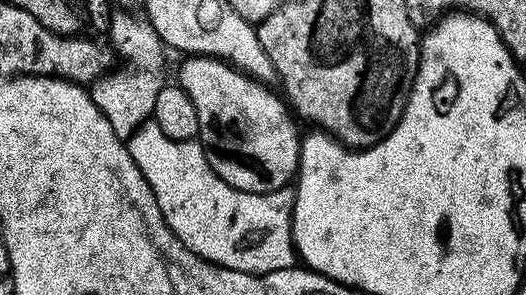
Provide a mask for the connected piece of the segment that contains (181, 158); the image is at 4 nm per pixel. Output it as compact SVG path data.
M142 123L126 140L134 165L142 169L142 177L150 185L166 217L166 225L198 257L217 267L265 275L286 269L297 262L292 243L292 203L296 200L291 186L278 191L250 193L234 189L208 164L208 155L198 141L187 139L175 143L158 125Z

